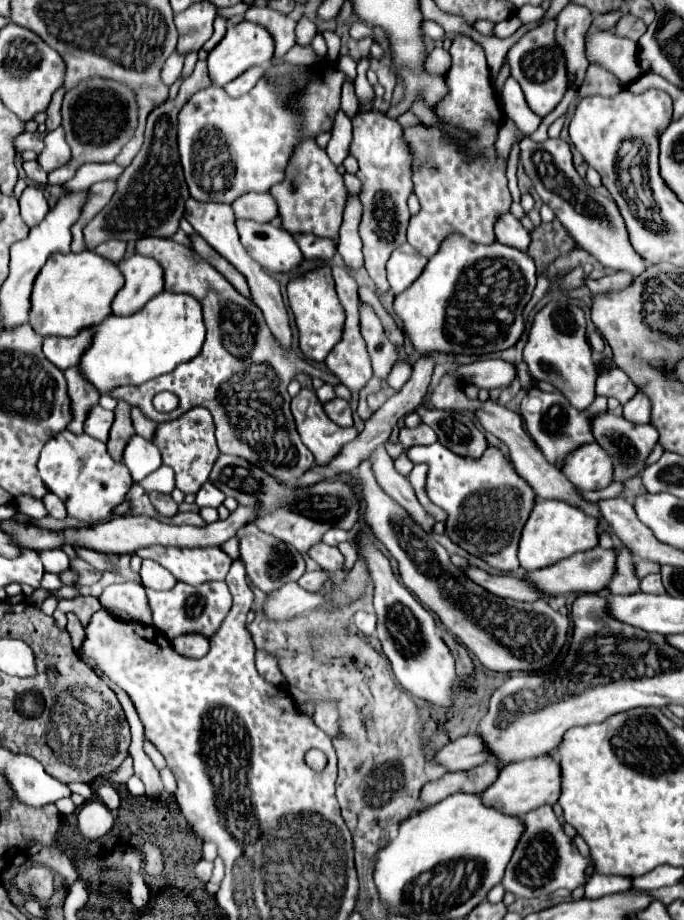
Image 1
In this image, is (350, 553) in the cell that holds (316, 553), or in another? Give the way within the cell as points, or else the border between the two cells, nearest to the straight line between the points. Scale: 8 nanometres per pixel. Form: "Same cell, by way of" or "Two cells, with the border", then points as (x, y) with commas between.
Two cells, with the border (338, 546), (339, 550), (343, 553), (343, 556), (345, 557), (344, 570)

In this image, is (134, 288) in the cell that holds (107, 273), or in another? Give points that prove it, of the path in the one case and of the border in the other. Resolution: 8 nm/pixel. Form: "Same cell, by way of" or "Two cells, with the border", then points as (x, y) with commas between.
Two cells, with the border (112, 313), (110, 305), (118, 289), (121, 289), (122, 285), (124, 285), (124, 277), (122, 277), (117, 264)

